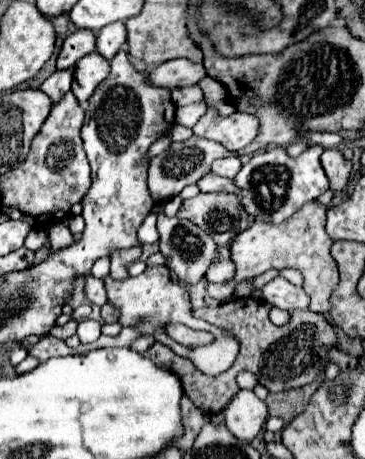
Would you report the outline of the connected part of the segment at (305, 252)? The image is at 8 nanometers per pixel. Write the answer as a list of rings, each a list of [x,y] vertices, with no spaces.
[[[307,202],[299,214],[293,214],[287,222],[281,222],[279,226],[269,226],[265,222],[253,222],[235,242],[231,244],[231,258],[237,266],[235,280],[229,284],[209,284],[207,290],[217,302],[225,302],[234,293],[235,284],[245,280],[245,278],[255,278],[271,268],[295,268],[303,274],[305,278],[305,292],[311,298],[311,312],[325,314],[331,308],[331,290],[339,284],[339,274],[337,274],[337,264],[331,256],[331,238],[327,238],[325,232],[325,208],[319,206],[317,202]]]

